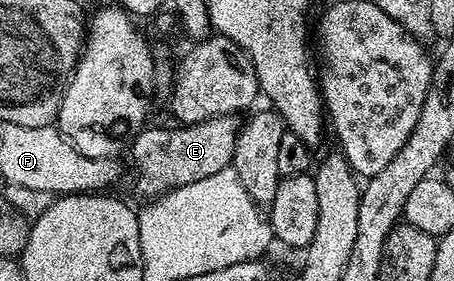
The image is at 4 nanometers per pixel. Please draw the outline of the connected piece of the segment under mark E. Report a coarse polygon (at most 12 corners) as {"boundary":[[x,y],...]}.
{"boundary":[[239,115],[151,126],[130,144],[158,197],[232,166]]}

